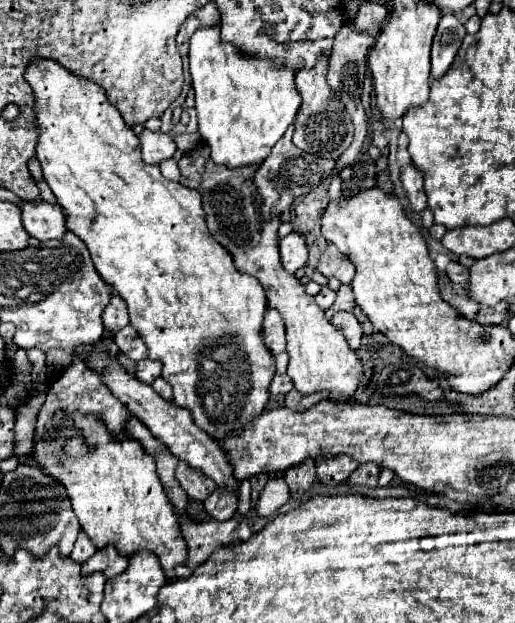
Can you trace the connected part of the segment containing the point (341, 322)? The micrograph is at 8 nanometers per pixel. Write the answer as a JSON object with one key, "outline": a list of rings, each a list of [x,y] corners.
{"outline":[[[337,311],[337,313],[331,317],[331,323],[347,337],[351,349],[357,349],[357,347],[359,347],[359,341],[361,341],[361,337],[363,337],[363,331],[361,331],[361,325],[359,325],[359,321],[355,319],[353,313]]]}

